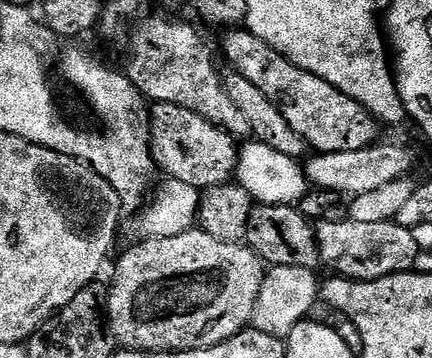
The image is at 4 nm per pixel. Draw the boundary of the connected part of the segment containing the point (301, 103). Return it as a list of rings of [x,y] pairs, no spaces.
[[[229,30],[224,36],[225,41],[222,42],[221,48],[229,59],[228,67],[243,74],[247,82],[259,86],[259,90],[263,90],[263,94],[267,94],[267,98],[277,104],[283,118],[287,118],[291,128],[303,137],[314,153],[363,150],[378,143],[377,117],[372,116],[359,102],[331,86],[331,82],[295,66],[267,42],[260,40],[254,32]]]

